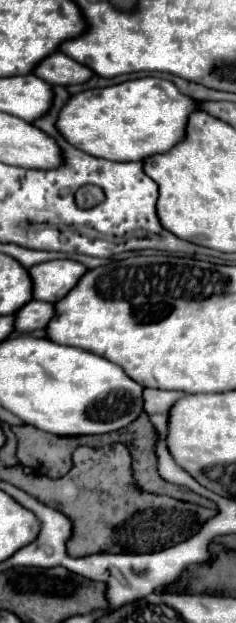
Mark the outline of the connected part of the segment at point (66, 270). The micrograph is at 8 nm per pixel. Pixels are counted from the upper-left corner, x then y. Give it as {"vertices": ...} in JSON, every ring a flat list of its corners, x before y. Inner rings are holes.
{"vertices":[[51,260,31,266,27,272,33,282,33,298,55,304,77,284,87,268,75,260]]}

